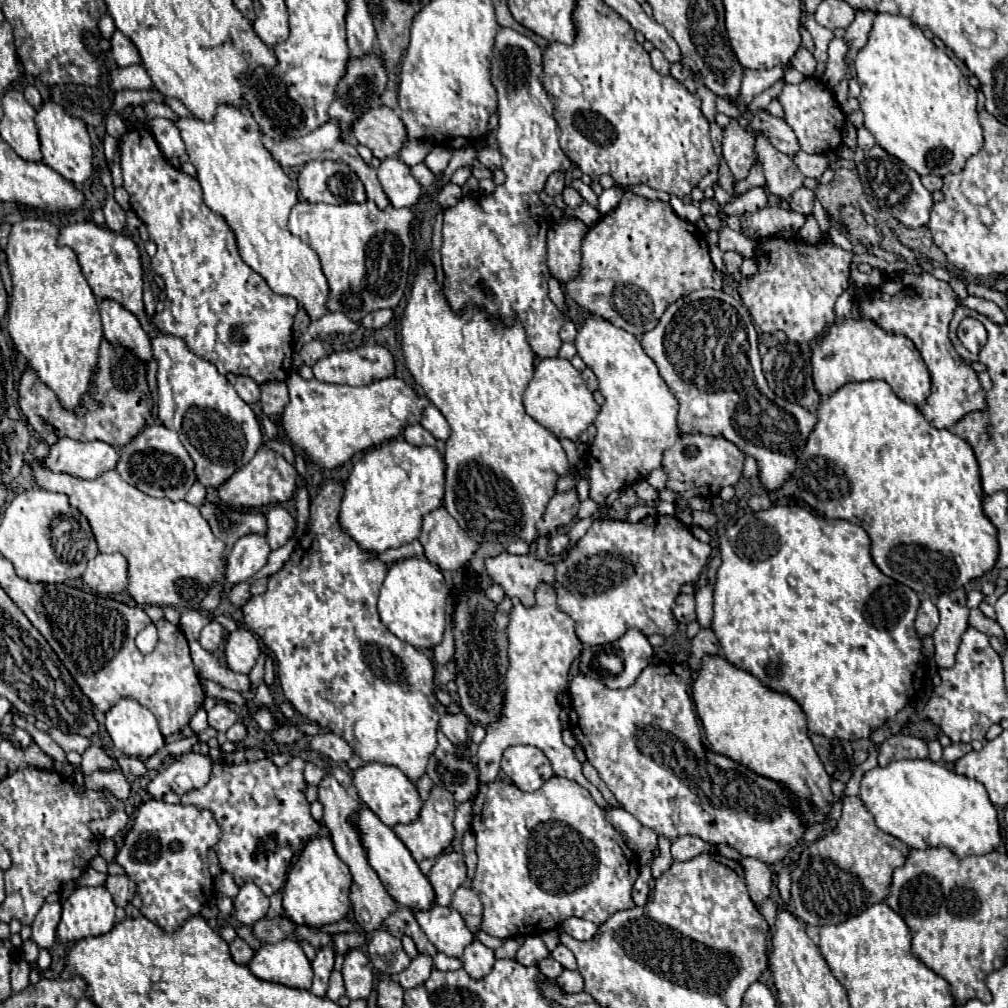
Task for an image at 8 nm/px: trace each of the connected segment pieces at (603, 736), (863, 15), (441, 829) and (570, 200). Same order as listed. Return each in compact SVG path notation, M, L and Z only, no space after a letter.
M676 662L648 664L636 682L624 690L612 690L598 678L576 674L570 680L568 694L570 730L584 748L588 762L596 768L598 776L612 790L616 800L658 836L674 840L678 836L692 834L708 844L728 844L742 856L752 856L766 864L776 864L786 858L786 854L804 836L804 830L800 830L802 820L792 810L788 794L780 784L750 772L742 764L732 762L732 766L724 770L708 764L706 750L700 742L694 700L690 696L692 674L686 666Z
M858 10L854 22L846 28L846 40L850 42L850 54L848 60L854 60L854 54L868 42L868 34L872 30L872 22L874 22L874 12L870 10Z
M434 786L430 790L430 796L426 798L426 802L422 804L418 820L414 820L410 824L396 824L392 830L406 844L406 848L410 850L410 854L414 856L416 862L420 862L424 858L436 858L450 846L450 842L454 838L454 826L452 826L454 812L456 812L454 796L450 796L450 792L446 792L442 786Z
M564 188L562 196L564 196L566 206L568 206L568 208L572 208L572 210L578 210L578 208L580 208L580 204L584 202L584 200L582 200L582 196L578 196L578 192L576 192L574 188Z

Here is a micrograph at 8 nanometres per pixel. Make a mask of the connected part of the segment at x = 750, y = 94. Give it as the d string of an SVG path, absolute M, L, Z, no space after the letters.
M778 66L772 70L744 70L742 76L742 88L740 88L740 108L750 104L754 96L762 94L766 88L770 88L776 80L780 80L784 76L786 66Z

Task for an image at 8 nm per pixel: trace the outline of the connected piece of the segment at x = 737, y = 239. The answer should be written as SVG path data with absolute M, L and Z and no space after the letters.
M722 226L722 228L718 230L718 248L720 248L722 252L734 250L734 252L746 256L746 258L752 258L752 256L754 256L756 242L750 240L750 238L746 238L746 236L740 234L740 232L730 230L728 226Z

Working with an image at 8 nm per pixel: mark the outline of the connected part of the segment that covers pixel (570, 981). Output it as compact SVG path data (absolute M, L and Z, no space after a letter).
M564 970L562 976L556 978L556 984L568 994L582 992L582 988L584 988L584 980L582 980L582 976L576 970Z

